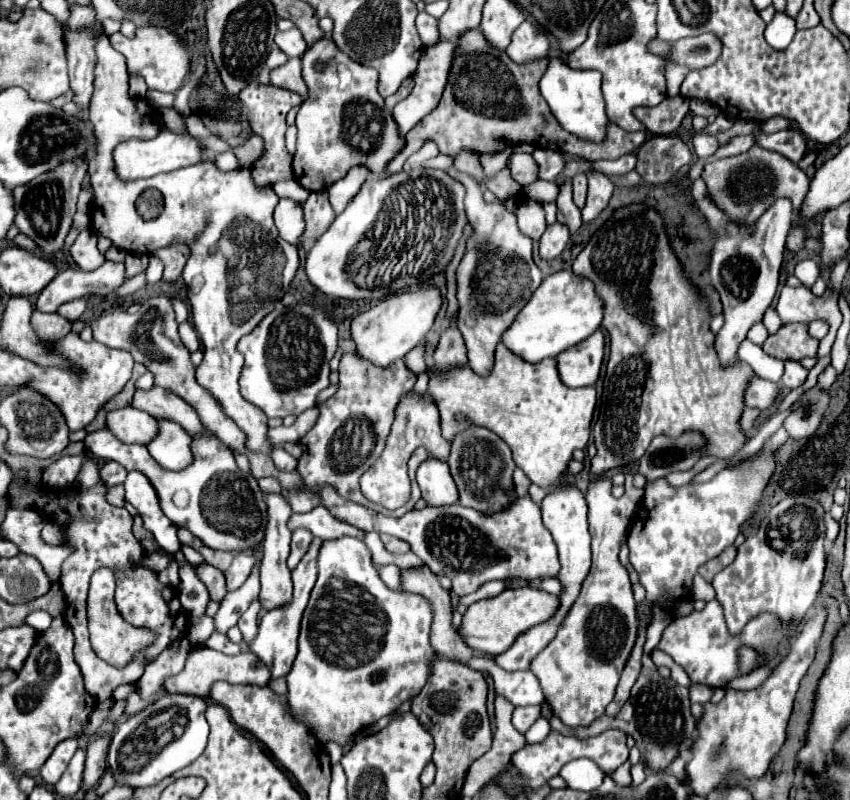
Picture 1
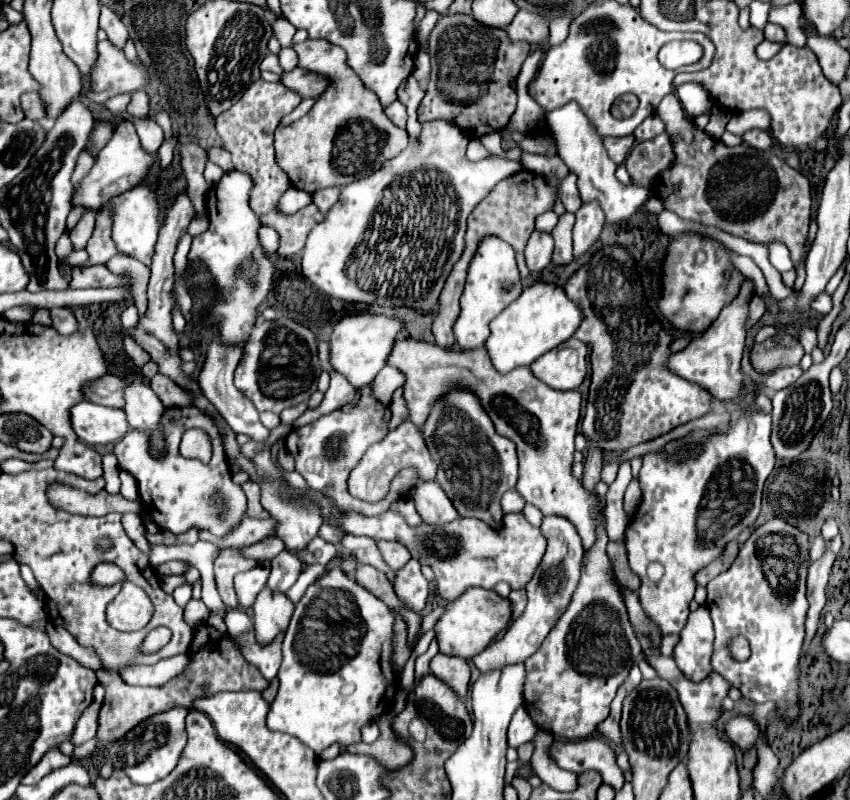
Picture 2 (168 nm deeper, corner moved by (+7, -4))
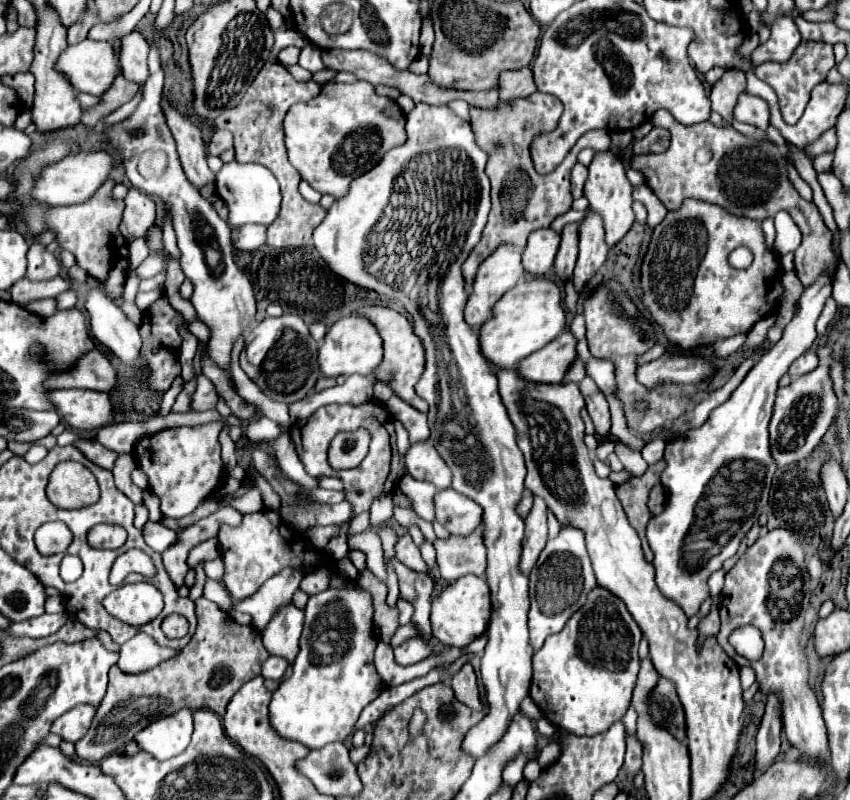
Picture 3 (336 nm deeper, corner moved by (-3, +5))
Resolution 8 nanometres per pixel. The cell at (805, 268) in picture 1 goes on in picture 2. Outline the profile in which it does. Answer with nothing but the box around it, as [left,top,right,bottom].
[768,241,794,273]

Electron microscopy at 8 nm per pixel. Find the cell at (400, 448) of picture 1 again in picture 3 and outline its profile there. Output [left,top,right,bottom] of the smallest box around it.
[406,440,450,488]

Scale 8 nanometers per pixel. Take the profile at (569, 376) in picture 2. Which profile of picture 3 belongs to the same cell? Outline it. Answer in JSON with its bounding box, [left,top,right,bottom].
[518,330,578,384]

